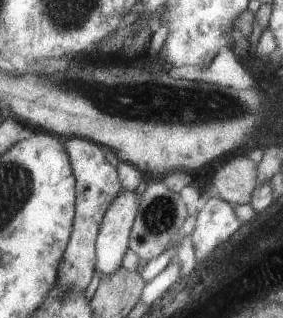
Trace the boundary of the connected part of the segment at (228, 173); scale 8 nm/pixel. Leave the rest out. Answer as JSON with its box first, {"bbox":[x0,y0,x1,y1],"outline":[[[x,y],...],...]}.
{"bbox":[211,156,258,205],"outline":[[[248,156],[231,158],[211,180],[214,195],[232,205],[249,203],[258,185],[257,173],[257,163]]]}

